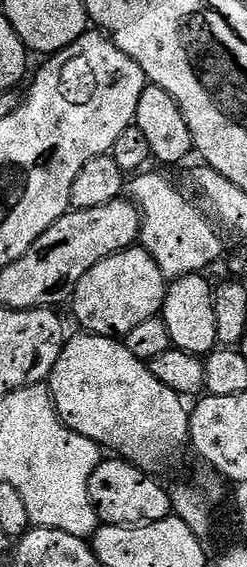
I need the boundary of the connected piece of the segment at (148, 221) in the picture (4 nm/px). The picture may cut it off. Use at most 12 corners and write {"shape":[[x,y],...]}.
{"shape":[[162,174],[125,193],[165,279],[205,271],[224,244]]}

